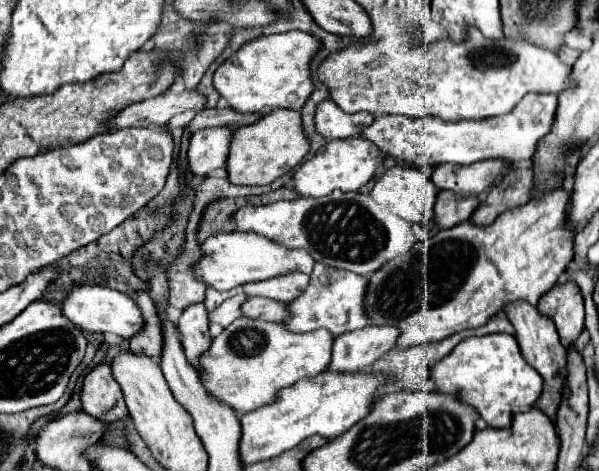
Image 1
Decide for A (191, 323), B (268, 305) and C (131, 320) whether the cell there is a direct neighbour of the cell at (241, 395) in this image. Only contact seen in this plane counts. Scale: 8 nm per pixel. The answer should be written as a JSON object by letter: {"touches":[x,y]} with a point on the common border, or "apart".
{"A":{"touches":[202,355]},"B":{"touches":[262,318]},"C":"apart"}

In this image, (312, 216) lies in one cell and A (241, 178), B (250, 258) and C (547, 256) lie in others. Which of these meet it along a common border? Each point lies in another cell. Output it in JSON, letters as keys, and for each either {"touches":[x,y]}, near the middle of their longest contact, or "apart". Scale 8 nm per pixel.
{"A":"apart","B":{"touches":[278,242]},"C":{"touches":[392,259]}}

